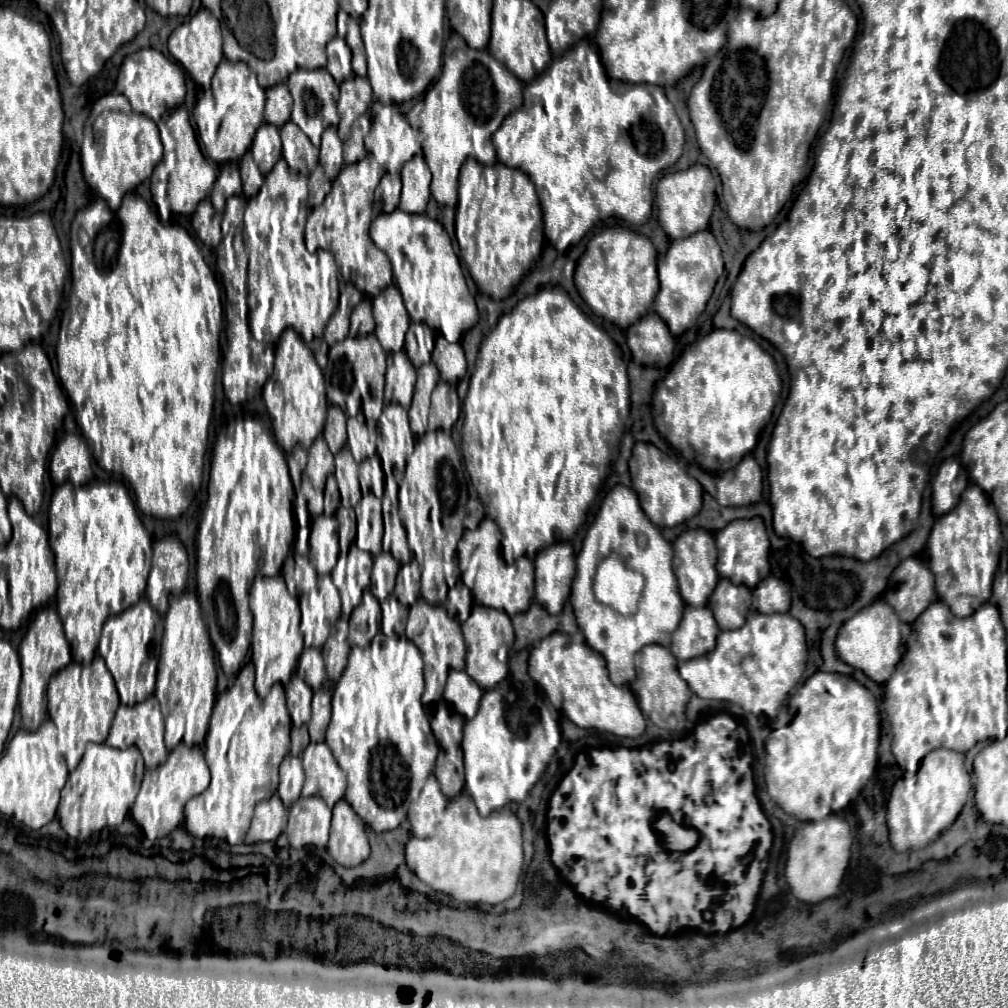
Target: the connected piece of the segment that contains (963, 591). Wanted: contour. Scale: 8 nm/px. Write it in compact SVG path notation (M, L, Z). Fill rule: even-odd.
M972 484L962 492L958 506L936 520L928 538L930 570L936 578L936 592L940 600L950 606L954 616L970 616L982 602L990 599L1001 550L1002 532L996 508L988 494ZM972 558L976 560L974 568Z

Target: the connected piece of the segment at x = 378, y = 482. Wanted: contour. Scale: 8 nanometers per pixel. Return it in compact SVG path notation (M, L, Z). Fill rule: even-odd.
M370 462L372 466L362 466L360 468L360 486L362 486L362 496L364 494L374 494L378 500L382 500L382 488L384 488L384 476L380 470L380 462ZM370 472L370 480L368 480ZM366 490L366 492L364 492Z

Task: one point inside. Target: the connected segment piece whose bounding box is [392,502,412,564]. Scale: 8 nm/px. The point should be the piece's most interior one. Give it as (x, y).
(400, 551)

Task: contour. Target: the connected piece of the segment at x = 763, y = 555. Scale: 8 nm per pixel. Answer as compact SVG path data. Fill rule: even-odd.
M750 518L750 520L732 520L726 528L716 532L716 546L718 546L718 574L732 580L734 584L744 584L748 588L754 588L762 578L770 574L768 564L768 552L770 552L770 540L766 534L766 526L762 518Z

